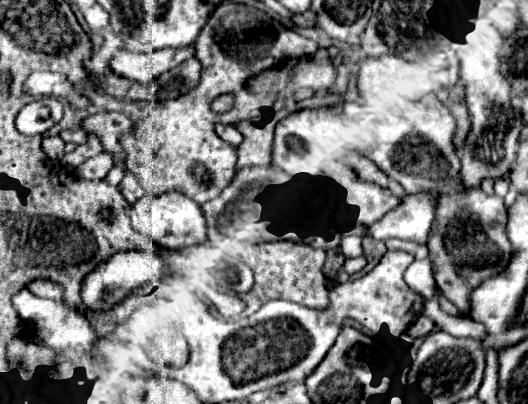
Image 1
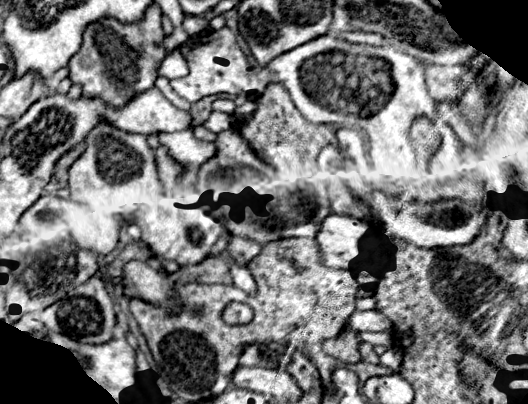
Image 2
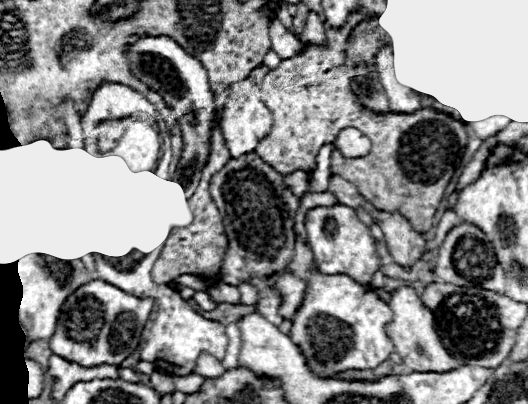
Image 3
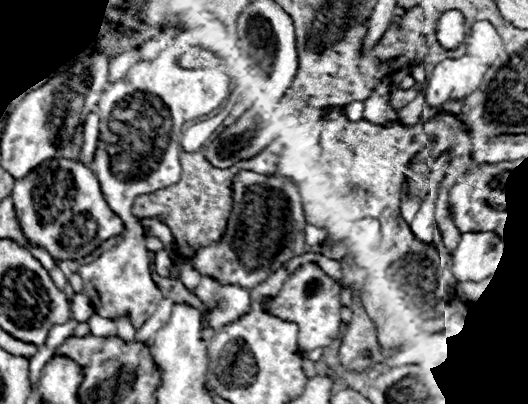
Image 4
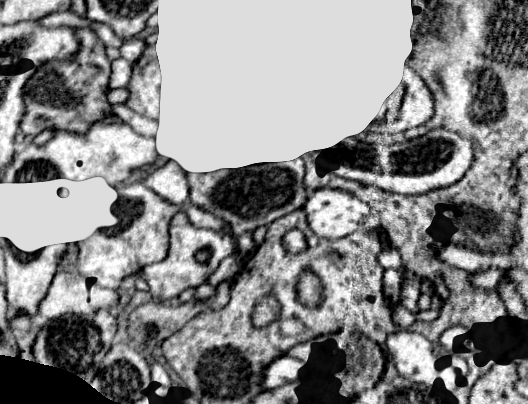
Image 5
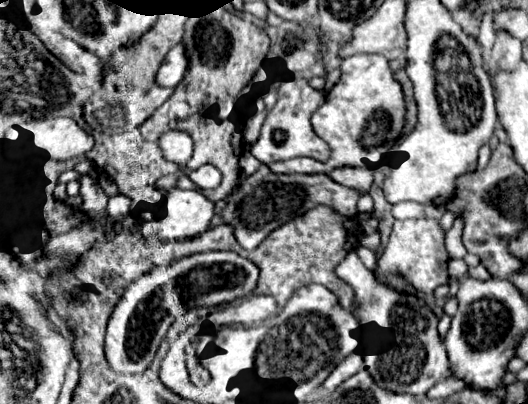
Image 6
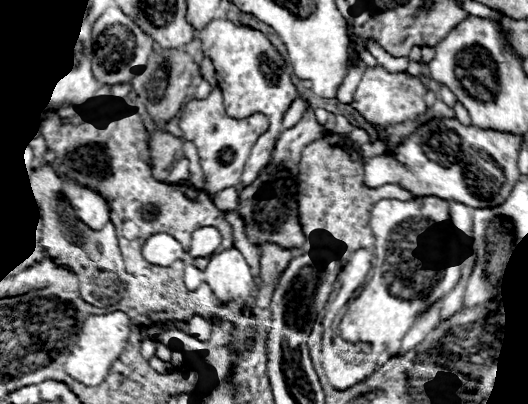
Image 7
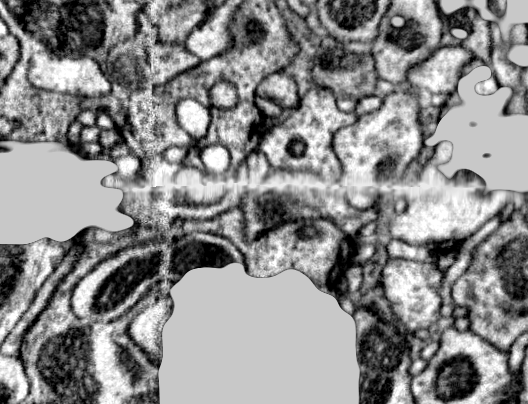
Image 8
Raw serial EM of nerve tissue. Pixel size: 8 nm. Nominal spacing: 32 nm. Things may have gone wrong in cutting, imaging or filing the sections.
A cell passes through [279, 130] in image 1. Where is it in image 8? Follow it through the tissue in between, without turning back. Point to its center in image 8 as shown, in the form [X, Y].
[306, 142]

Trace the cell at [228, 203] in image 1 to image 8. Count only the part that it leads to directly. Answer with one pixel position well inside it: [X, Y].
[277, 201]

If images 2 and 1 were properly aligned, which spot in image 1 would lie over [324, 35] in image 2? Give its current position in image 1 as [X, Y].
[307, 376]

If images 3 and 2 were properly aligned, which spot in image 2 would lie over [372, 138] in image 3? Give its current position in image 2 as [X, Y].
[229, 331]

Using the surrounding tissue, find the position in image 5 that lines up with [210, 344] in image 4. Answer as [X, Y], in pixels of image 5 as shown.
[129, 181]

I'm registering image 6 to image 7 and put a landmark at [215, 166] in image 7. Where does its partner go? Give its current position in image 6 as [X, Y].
[269, 135]

